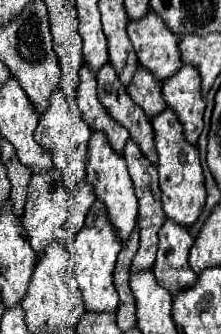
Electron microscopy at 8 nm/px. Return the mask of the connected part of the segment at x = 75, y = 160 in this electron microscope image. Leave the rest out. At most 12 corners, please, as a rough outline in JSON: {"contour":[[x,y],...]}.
{"contour":[[56,87],[36,127],[70,191],[92,131]]}

